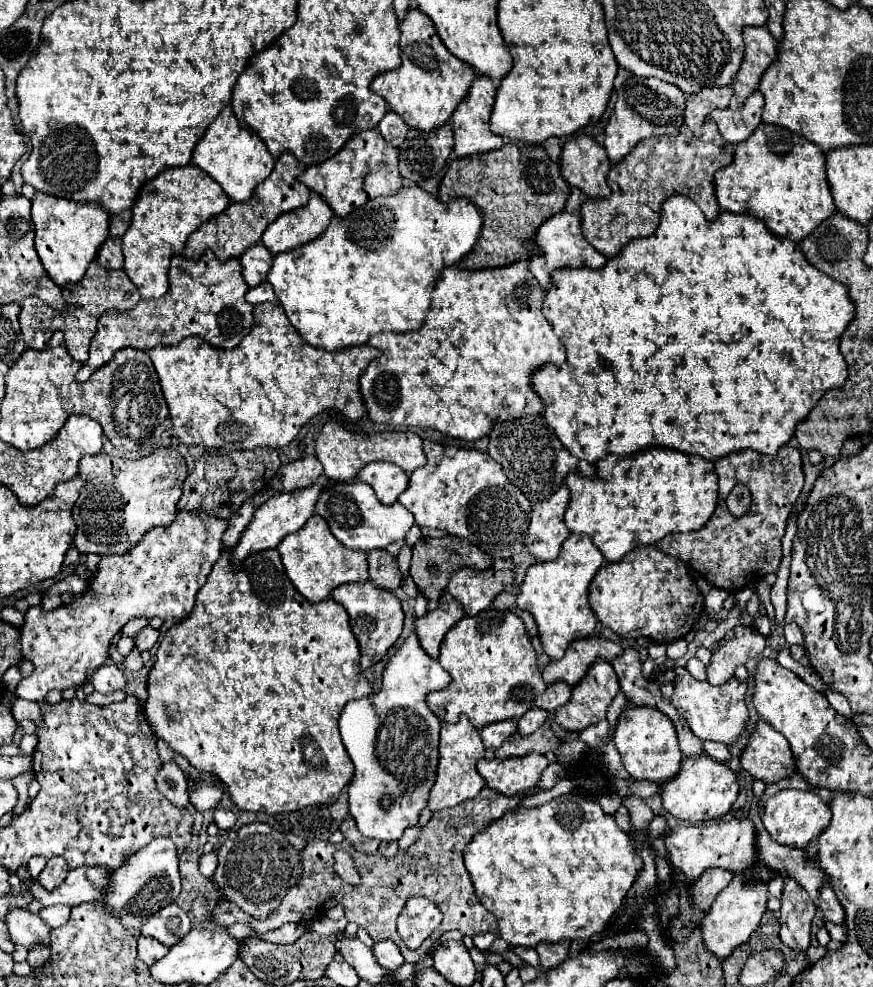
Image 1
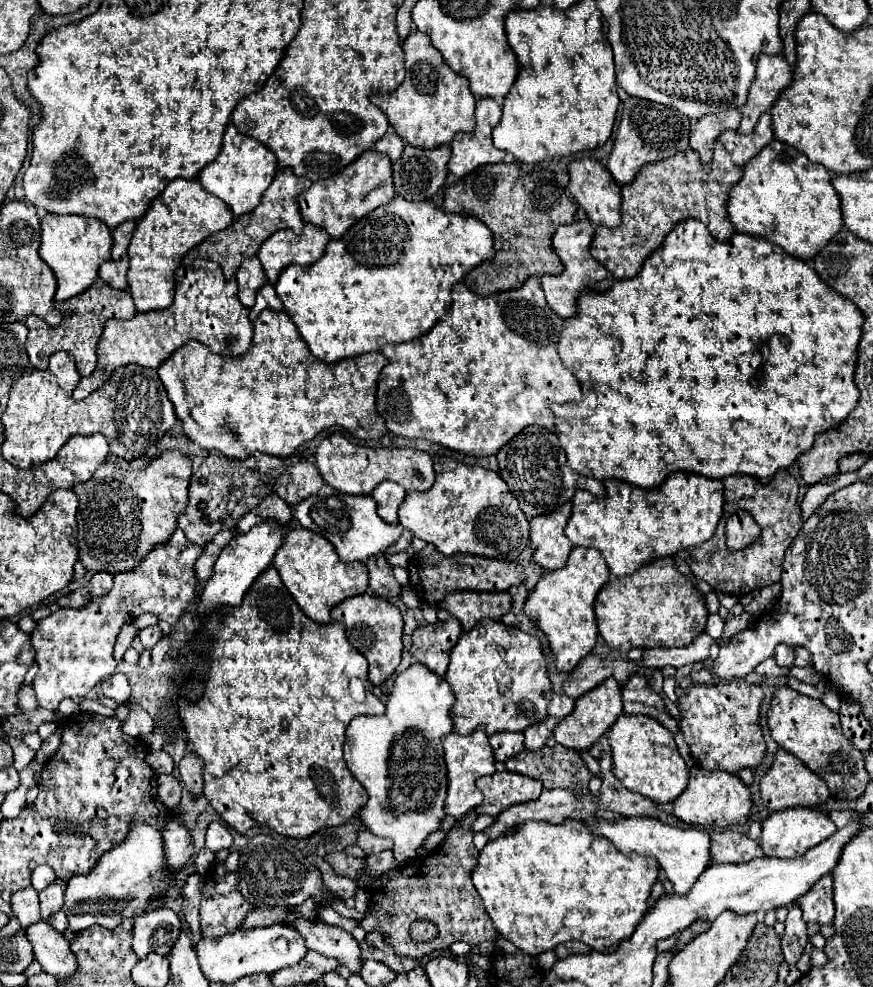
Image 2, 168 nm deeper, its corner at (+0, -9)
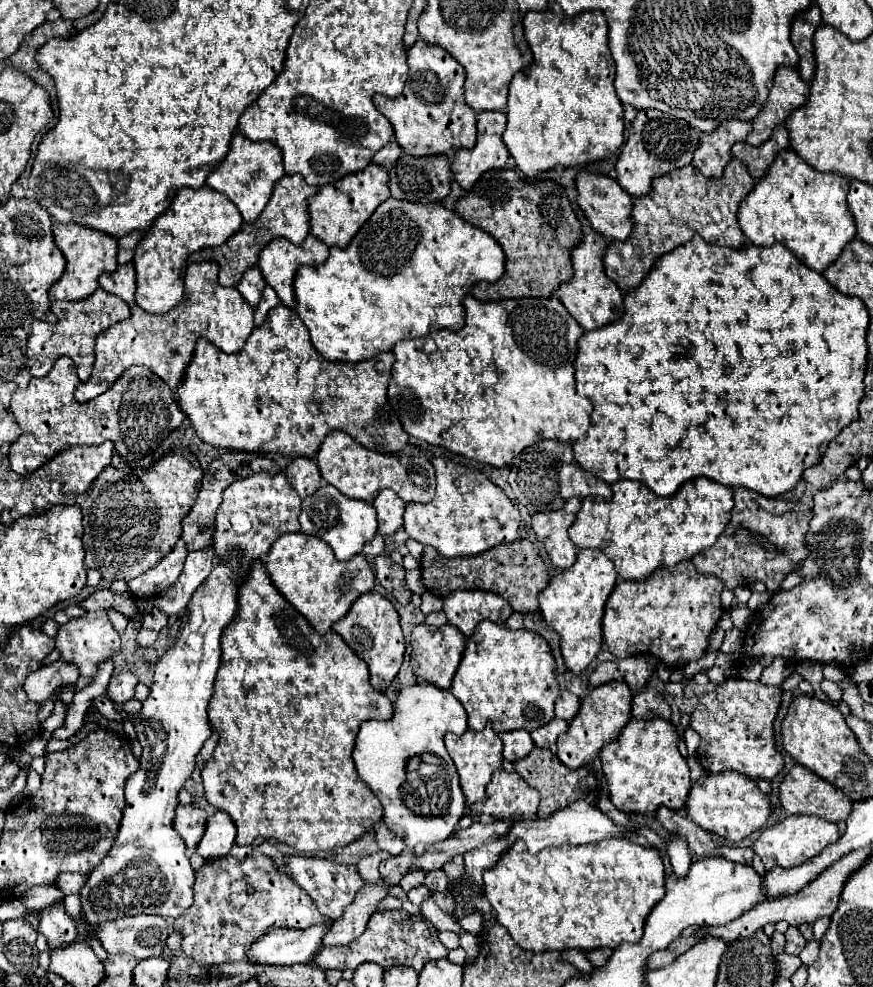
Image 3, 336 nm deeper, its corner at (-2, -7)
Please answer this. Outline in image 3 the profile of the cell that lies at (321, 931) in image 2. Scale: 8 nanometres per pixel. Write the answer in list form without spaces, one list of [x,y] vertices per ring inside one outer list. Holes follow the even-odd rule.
[[[256,851],[238,861],[232,855],[206,861],[196,871],[194,903],[174,919],[174,931],[182,933],[182,951],[202,965],[220,965],[246,957],[246,945],[270,931],[270,927],[306,929],[324,921],[314,901],[304,889],[298,889],[286,873],[278,871],[274,861]]]

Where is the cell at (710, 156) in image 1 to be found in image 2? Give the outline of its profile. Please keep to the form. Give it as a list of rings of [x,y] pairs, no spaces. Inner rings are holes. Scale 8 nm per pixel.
[[[720,143],[714,147],[712,163],[700,163],[700,157],[688,147],[678,155],[644,165],[630,183],[622,185],[622,223],[618,227],[596,227],[590,247],[592,257],[616,279],[630,279],[640,271],[644,259],[662,245],[670,229],[690,217],[702,221],[716,241],[726,241],[734,233],[726,215],[726,199],[740,177],[742,169],[732,163]]]

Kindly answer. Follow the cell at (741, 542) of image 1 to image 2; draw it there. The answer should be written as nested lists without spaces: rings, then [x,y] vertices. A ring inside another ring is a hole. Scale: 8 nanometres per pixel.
[[[784,469],[772,477],[772,483],[756,483],[756,479],[748,479],[748,475],[730,475],[728,479],[722,479],[722,483],[724,483],[724,515],[716,527],[716,533],[712,535],[710,541],[702,543],[700,547],[682,549],[676,555],[684,559],[690,565],[692,573],[698,579],[706,581],[714,591],[724,591],[734,597],[744,597],[766,585],[780,583],[784,553],[802,527],[802,517],[798,507],[798,481],[794,479],[794,475],[788,473],[788,469]],[[738,509],[748,511],[760,525],[762,533],[752,545],[734,551],[726,545],[724,527],[726,519]]]

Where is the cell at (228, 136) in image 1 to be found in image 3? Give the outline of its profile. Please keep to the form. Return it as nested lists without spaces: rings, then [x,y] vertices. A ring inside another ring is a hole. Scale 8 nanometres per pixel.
[[[236,131],[230,143],[228,157],[216,171],[210,173],[210,177],[206,179],[206,185],[218,193],[224,193],[238,207],[246,223],[254,223],[262,213],[262,209],[266,207],[274,189],[274,183],[282,177],[284,177],[282,151],[270,141],[250,141]]]

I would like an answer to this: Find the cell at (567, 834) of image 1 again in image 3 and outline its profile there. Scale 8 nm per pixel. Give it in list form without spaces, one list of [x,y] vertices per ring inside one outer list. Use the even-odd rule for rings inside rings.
[[[626,839],[600,841],[598,845],[546,847],[538,855],[530,855],[524,841],[516,841],[494,869],[484,871],[484,885],[486,897],[496,911],[496,919],[508,929],[520,949],[532,953],[566,949],[594,951],[602,947],[618,949],[626,941],[638,943],[650,909],[666,895],[660,851]]]

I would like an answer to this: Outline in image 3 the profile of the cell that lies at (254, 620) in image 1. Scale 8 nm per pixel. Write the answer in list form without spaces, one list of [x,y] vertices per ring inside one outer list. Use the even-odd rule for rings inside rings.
[[[256,559],[252,563],[250,581],[244,583],[242,607],[234,615],[234,621],[222,633],[222,661],[220,661],[220,669],[218,669],[216,681],[214,681],[214,695],[208,705],[208,717],[210,717],[210,725],[220,733],[220,741],[218,741],[214,755],[206,761],[206,767],[202,769],[204,791],[206,791],[206,799],[212,807],[222,809],[232,817],[232,821],[238,829],[236,845],[240,845],[240,847],[250,845],[256,837],[264,837],[264,839],[276,839],[280,843],[286,843],[286,845],[294,847],[298,853],[306,855],[306,853],[314,853],[314,851],[328,851],[332,847],[346,847],[352,841],[360,839],[366,831],[370,831],[374,827],[374,823],[378,823],[382,819],[382,805],[380,805],[378,797],[370,791],[370,787],[366,783],[362,783],[362,779],[358,777],[358,773],[354,769],[352,749],[354,749],[354,739],[358,735],[360,723],[368,721],[368,719],[390,719],[392,703],[384,693],[376,691],[370,685],[368,665],[362,663],[360,657],[356,657],[356,653],[342,641],[342,637],[338,637],[338,633],[334,633],[334,631],[330,631],[326,635],[316,633],[312,629],[312,625],[284,597],[280,597],[276,587],[270,583],[270,577],[264,569],[262,559]]]

